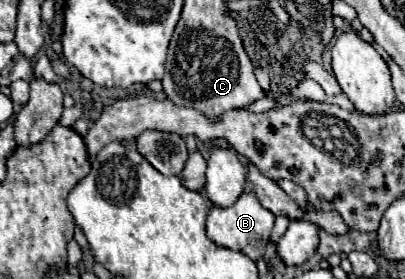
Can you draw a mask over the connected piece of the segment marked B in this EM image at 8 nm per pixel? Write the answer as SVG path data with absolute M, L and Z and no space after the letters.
M242 193L232 207L212 207L206 221L208 239L220 247L228 247L234 251L242 251L252 261L258 261L264 255L264 249L270 241L270 233L274 227L274 215L264 209L254 193Z

